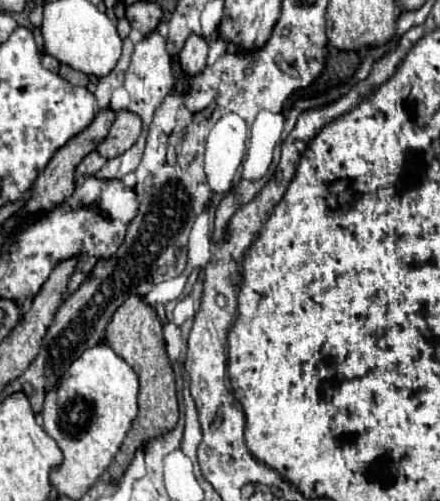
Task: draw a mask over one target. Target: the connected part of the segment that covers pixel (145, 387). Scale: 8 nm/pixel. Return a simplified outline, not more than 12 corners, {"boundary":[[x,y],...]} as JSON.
{"boundary":[[129,295],[107,343],[139,377],[139,413],[109,465],[175,427],[179,407],[161,321]]}

